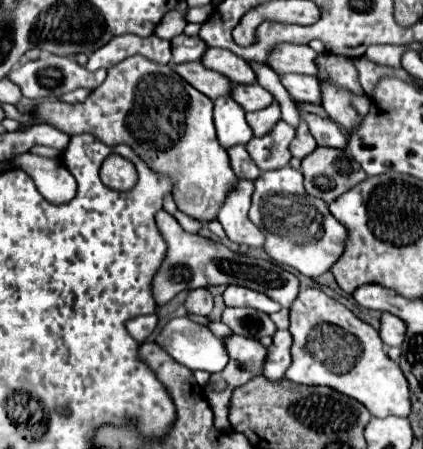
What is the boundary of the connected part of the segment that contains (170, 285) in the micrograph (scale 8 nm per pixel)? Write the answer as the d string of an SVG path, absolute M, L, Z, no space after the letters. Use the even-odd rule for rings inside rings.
M163 209L157 213L157 227L169 245L167 257L165 257L159 273L153 279L153 295L159 305L169 303L177 293L181 293L185 289L211 287L211 285L245 285L253 291L265 293L267 297L271 297L285 309L289 309L293 299L297 297L297 291L299 291L297 275L283 269L275 261L247 257L247 255L231 251L223 243L215 243L207 237L187 233L177 223L177 219ZM195 283L201 283L201 285L195 285Z

